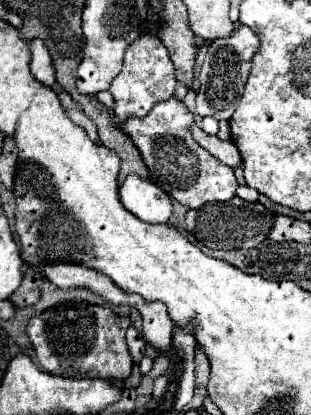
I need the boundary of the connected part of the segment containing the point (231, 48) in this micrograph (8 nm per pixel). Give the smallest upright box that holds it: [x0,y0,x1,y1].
[196,25,260,119]

